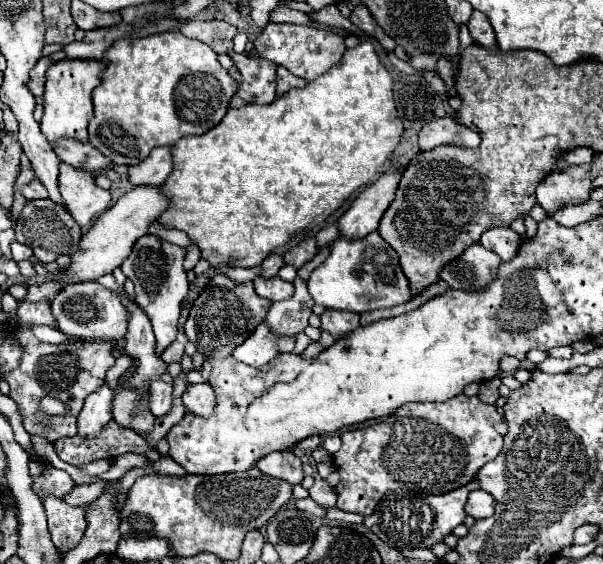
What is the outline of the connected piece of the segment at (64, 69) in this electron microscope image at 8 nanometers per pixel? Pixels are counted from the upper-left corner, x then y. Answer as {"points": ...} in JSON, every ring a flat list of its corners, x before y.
{"points":[[60,60,52,64,46,72,46,90,44,90,44,116,40,122,42,134,48,142,60,138,74,138,88,142,88,122,92,118,92,90,100,84,98,74,102,72,102,60]]}

